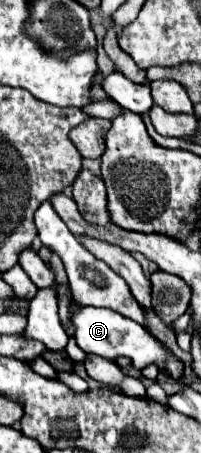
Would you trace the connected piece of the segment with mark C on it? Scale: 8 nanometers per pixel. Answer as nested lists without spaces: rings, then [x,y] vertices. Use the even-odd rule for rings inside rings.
[[[71,304],[71,320],[77,326],[75,342],[83,352],[93,352],[93,354],[105,356],[109,360],[115,360],[117,356],[127,356],[133,360],[133,366],[139,370],[157,362],[157,366],[161,370],[167,370],[167,374],[171,374],[173,378],[179,378],[183,374],[183,364],[173,354],[169,354],[155,336],[151,336],[137,322],[133,322],[113,310],[91,308],[91,306],[87,306],[85,310],[73,310],[73,304]]]

